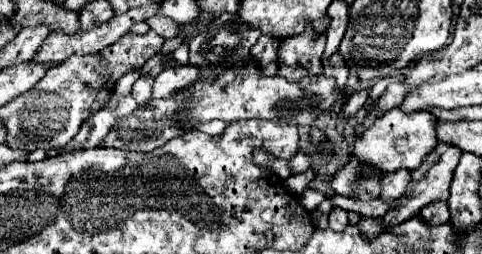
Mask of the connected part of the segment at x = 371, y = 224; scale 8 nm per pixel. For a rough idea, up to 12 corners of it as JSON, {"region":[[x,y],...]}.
{"region":[[363,217],[359,229],[365,237],[383,231],[381,219]]}

